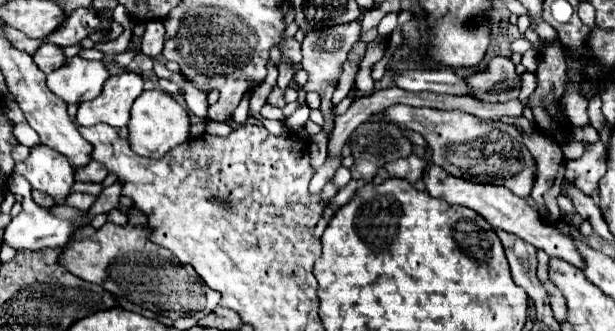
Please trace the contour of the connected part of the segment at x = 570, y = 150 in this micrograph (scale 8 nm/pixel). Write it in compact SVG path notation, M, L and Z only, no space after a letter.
M568 142L562 147L564 156L567 159L577 159L584 153L584 146L580 142Z

